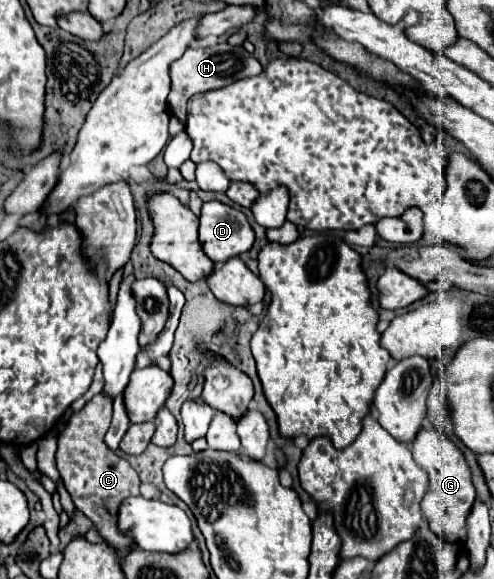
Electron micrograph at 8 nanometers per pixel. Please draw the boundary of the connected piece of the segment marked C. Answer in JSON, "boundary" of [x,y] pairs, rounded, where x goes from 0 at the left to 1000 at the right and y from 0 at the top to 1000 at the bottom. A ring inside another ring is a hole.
{"boundary":[[[192,682],[164,710],[148,713],[136,727],[136,737],[119,748],[119,772],[115,772],[115,810],[132,831],[132,845],[148,858],[148,869],[160,883],[168,883],[209,924],[217,938],[241,945],[245,952],[277,948],[265,938],[265,924],[249,924],[241,914],[241,869],[265,855],[285,855],[281,848],[281,820],[261,807],[261,800],[241,789],[233,779],[217,772],[213,748],[225,731],[225,686],[221,682]]]}

